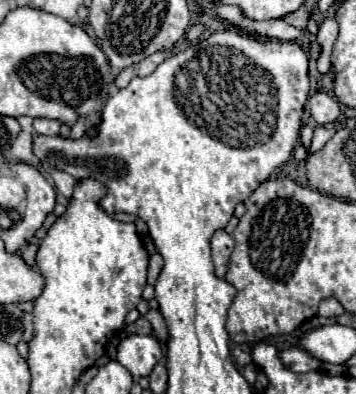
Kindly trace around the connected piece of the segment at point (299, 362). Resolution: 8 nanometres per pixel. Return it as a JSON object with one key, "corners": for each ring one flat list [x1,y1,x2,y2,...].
{"corners":[[289,348,287,352,281,352,281,362,293,370,293,372,311,372,311,370,319,370,321,368,321,360,313,360,313,356,309,356,307,352,301,352,301,348]]}

